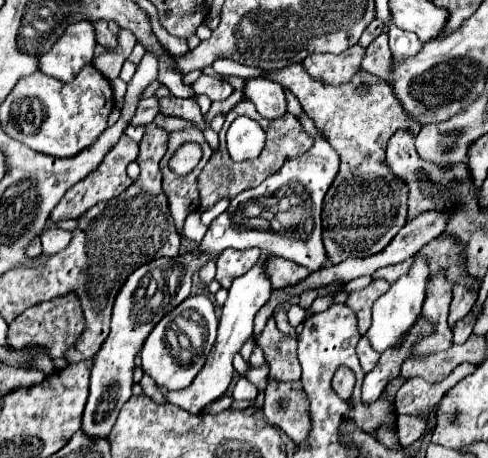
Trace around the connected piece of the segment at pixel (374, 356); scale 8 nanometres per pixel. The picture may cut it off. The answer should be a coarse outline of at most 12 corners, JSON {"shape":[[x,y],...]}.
{"shape":[[366,337],[358,343],[358,359],[364,373],[372,371],[380,359]]}

